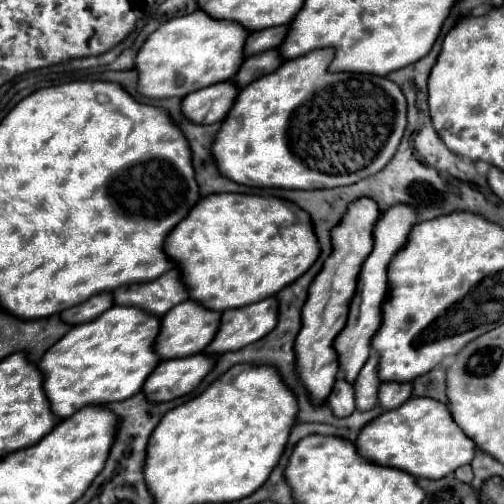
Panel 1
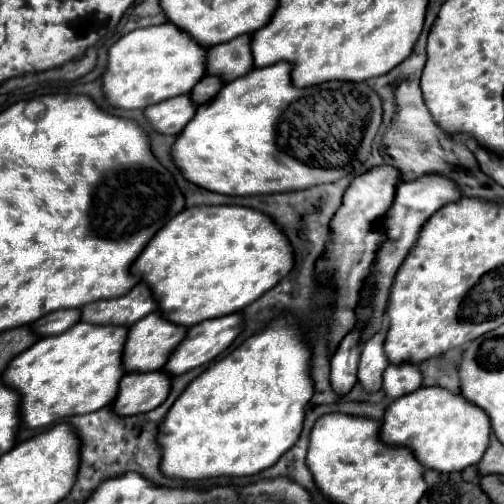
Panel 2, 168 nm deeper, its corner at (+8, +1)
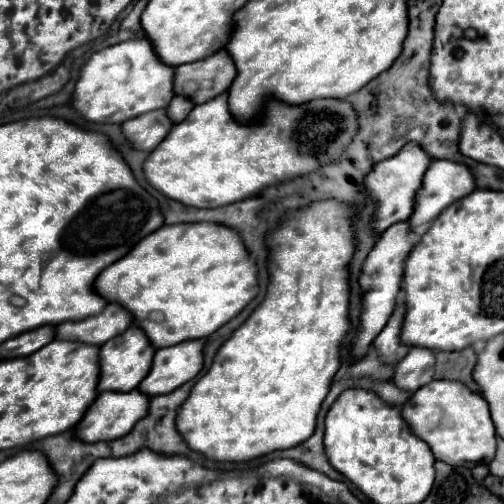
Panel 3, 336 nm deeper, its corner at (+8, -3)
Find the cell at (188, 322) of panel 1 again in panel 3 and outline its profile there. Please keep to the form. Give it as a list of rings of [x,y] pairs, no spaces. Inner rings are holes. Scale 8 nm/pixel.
[[[130,326],[124,334],[108,340],[100,346],[98,352],[98,366],[100,366],[100,392],[112,390],[112,392],[130,392],[134,390],[150,372],[150,364],[154,358],[154,348],[148,342],[146,334],[142,334],[140,328]]]

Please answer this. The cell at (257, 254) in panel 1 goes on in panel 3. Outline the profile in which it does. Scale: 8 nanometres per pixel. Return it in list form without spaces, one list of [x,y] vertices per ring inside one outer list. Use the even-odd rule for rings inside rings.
[[[174,224],[162,226],[140,240],[128,254],[106,266],[92,286],[106,302],[116,302],[128,310],[132,324],[148,336],[156,350],[160,350],[186,340],[206,338],[232,320],[258,294],[258,276],[240,236],[230,228],[220,224]]]

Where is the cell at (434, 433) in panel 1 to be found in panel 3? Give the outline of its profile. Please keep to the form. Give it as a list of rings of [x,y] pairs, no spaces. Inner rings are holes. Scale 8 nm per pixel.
[[[432,380],[412,394],[402,408],[404,420],[416,436],[432,448],[436,460],[446,464],[488,464],[496,452],[496,430],[490,418],[488,402],[456,380]]]

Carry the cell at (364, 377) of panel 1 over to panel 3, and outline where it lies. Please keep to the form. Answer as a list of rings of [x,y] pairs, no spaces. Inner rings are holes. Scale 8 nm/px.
[[[400,300],[388,320],[388,324],[384,326],[384,330],[374,338],[374,346],[380,352],[380,358],[386,364],[398,364],[410,350],[410,346],[400,342],[400,330],[402,330],[402,322],[404,322],[404,312],[406,306]]]

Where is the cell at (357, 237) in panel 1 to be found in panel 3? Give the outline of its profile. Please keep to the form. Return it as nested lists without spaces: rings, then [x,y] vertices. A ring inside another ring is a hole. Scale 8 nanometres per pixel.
[[[406,144],[396,156],[382,160],[372,168],[372,172],[366,176],[366,188],[372,198],[378,200],[378,216],[372,222],[372,228],[376,232],[384,232],[388,224],[394,224],[396,220],[408,220],[414,206],[416,206],[416,194],[422,186],[422,176],[430,166],[430,156],[420,148],[420,144]]]

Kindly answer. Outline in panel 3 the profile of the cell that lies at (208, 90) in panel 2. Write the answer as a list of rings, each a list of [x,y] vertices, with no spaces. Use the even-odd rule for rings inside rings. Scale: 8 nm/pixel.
[[[174,96],[172,102],[170,102],[168,108],[166,108],[166,114],[168,114],[168,118],[176,124],[176,122],[184,120],[186,114],[188,114],[192,108],[194,108],[194,104],[188,104],[188,100],[184,100],[184,98],[180,98],[180,96]]]

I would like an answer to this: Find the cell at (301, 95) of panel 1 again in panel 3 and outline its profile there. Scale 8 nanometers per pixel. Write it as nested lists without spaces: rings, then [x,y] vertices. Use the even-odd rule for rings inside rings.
[[[222,94],[216,96],[216,100],[208,100],[208,104],[196,106],[184,122],[174,124],[158,148],[148,154],[142,170],[146,182],[166,198],[192,208],[216,208],[244,200],[244,196],[250,198],[254,192],[260,192],[266,186],[308,174],[324,164],[330,164],[332,160],[338,160],[340,152],[344,152],[344,148],[350,144],[356,130],[358,122],[354,108],[342,100],[314,100],[302,106],[288,106],[272,100],[266,104],[258,124],[244,126],[232,118],[228,110],[228,96]]]

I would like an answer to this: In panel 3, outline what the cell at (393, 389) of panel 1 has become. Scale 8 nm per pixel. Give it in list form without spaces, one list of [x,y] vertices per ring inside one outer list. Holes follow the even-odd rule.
[[[412,348],[406,358],[396,366],[394,382],[402,390],[418,390],[424,384],[428,384],[434,376],[434,364],[436,354],[430,348]]]

